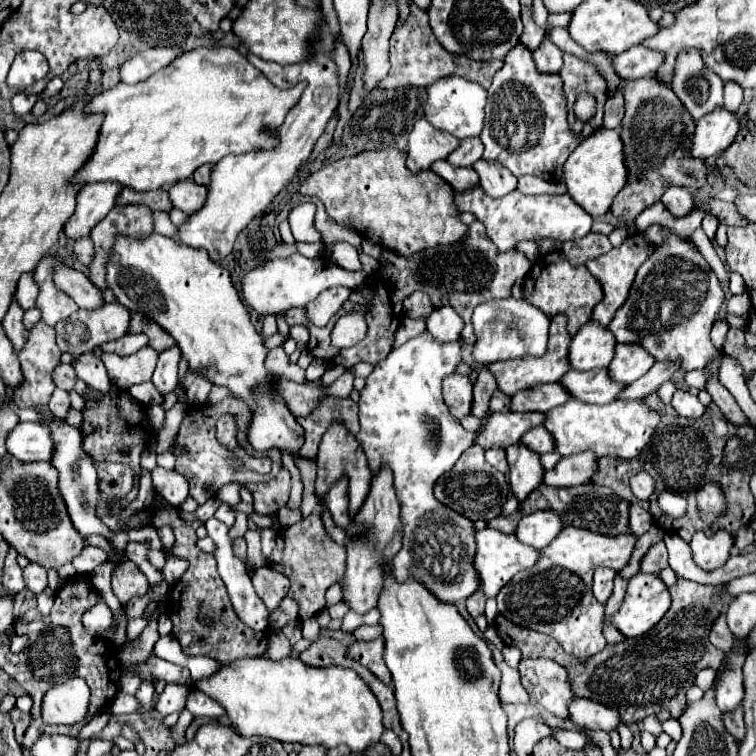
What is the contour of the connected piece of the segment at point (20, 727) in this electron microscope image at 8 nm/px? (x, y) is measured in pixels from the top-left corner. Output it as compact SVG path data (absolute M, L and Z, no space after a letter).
M12 709L10 711L10 717L12 717L12 723L14 723L14 731L16 731L16 741L22 743L22 737L24 737L24 731L26 727L30 725L30 713L22 713L20 709Z

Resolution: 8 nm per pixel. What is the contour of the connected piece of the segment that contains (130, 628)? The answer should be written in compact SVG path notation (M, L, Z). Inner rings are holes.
M138 617L138 619L128 621L128 625L126 625L126 643L138 641L138 637L144 631L144 627L146 627L146 619L144 617Z

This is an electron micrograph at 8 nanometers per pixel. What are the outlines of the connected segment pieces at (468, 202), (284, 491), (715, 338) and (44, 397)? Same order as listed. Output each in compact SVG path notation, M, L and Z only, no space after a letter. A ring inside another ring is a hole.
M474 189L468 193L456 193L456 205L460 211L470 211L478 221L486 225L488 237L502 251L512 249L518 241L538 239L538 237L554 237L558 241L580 239L590 233L592 217L580 209L568 195L522 195L520 191L512 191L500 199L492 199L484 195L482 189Z
M282 469L274 481L268 483L248 483L246 489L254 495L256 513L274 513L282 509L290 497L290 471Z
M716 321L716 325L712 327L712 343L714 343L718 349L724 347L726 333L728 333L728 325L726 325L726 321Z
M38 321L28 335L26 345L18 353L24 385L16 391L16 405L18 407L32 407L32 405L48 405L50 395L54 391L50 373L54 365L60 363L62 351L56 345L56 331L54 327Z

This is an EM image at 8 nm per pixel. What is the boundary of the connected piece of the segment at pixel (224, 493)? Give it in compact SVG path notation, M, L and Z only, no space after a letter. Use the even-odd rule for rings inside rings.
M226 483L224 487L220 487L220 489L218 489L216 497L218 497L220 501L224 501L224 503L236 505L236 503L240 501L240 489L242 489L242 485L240 485L240 483Z

